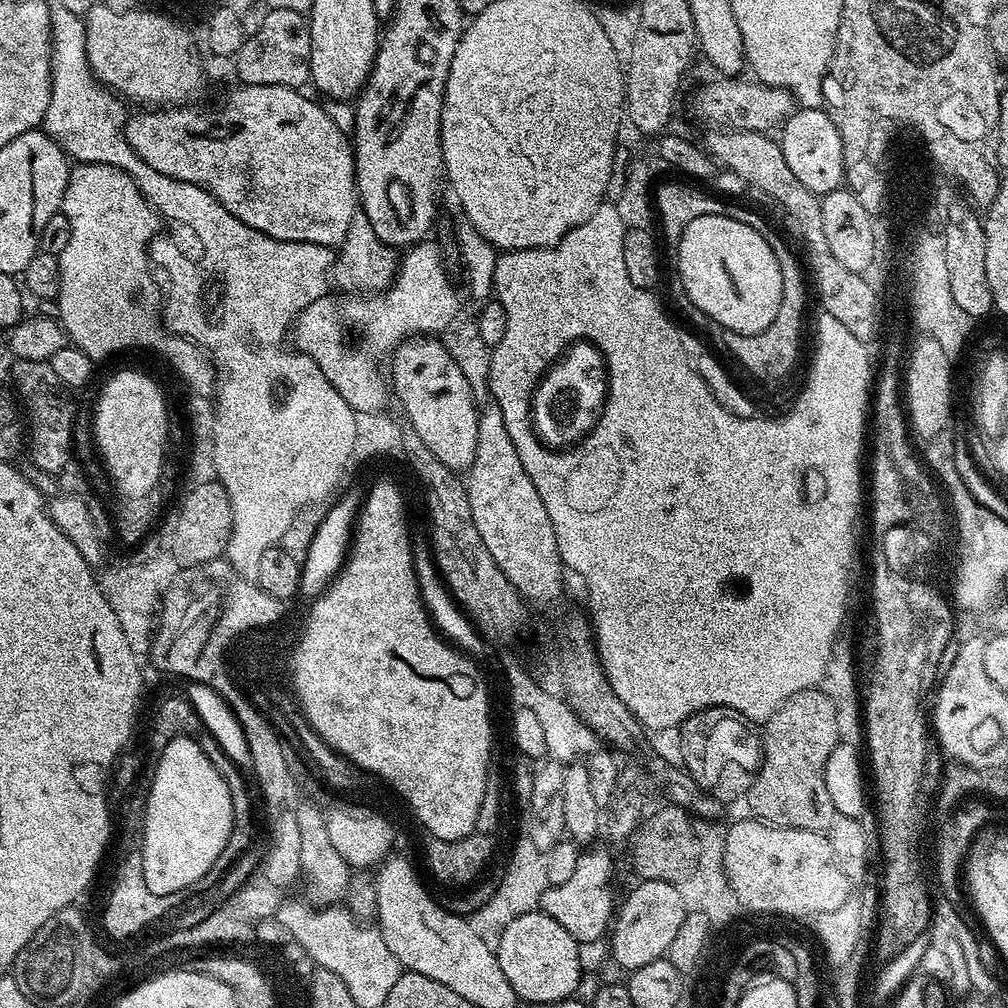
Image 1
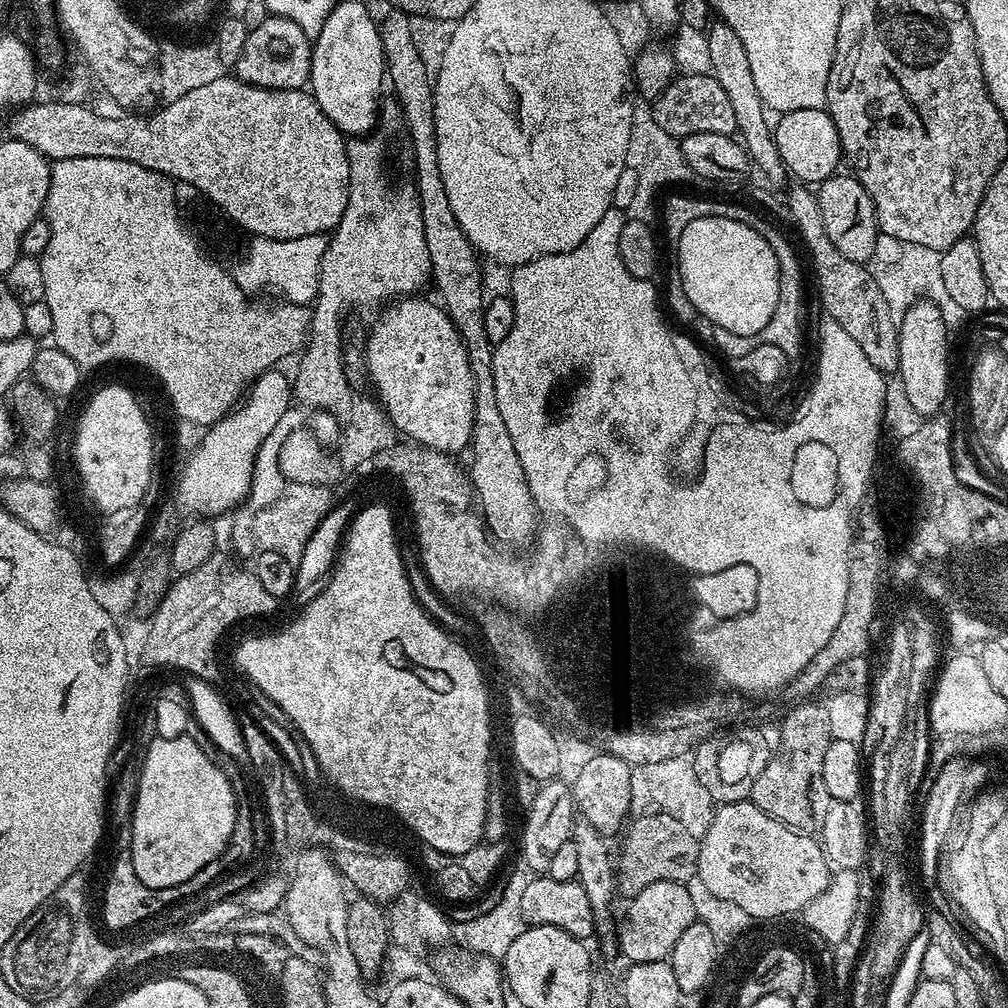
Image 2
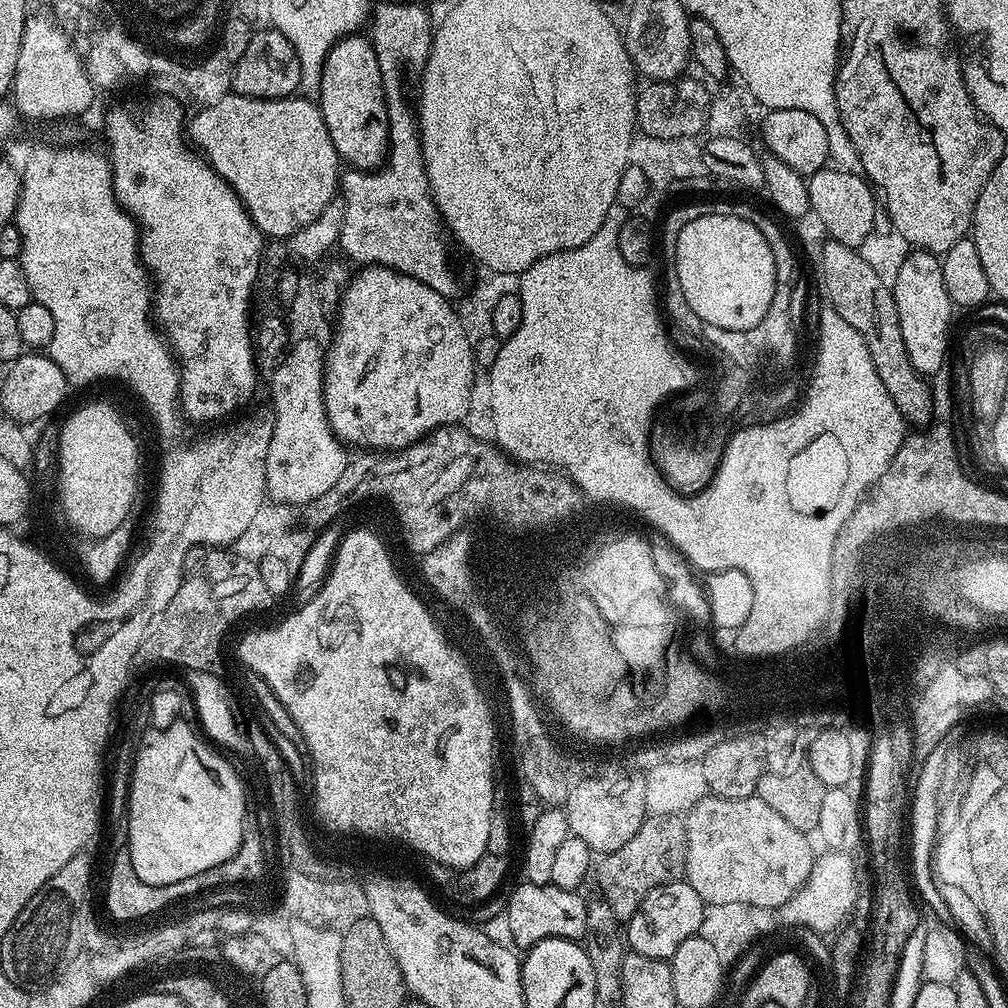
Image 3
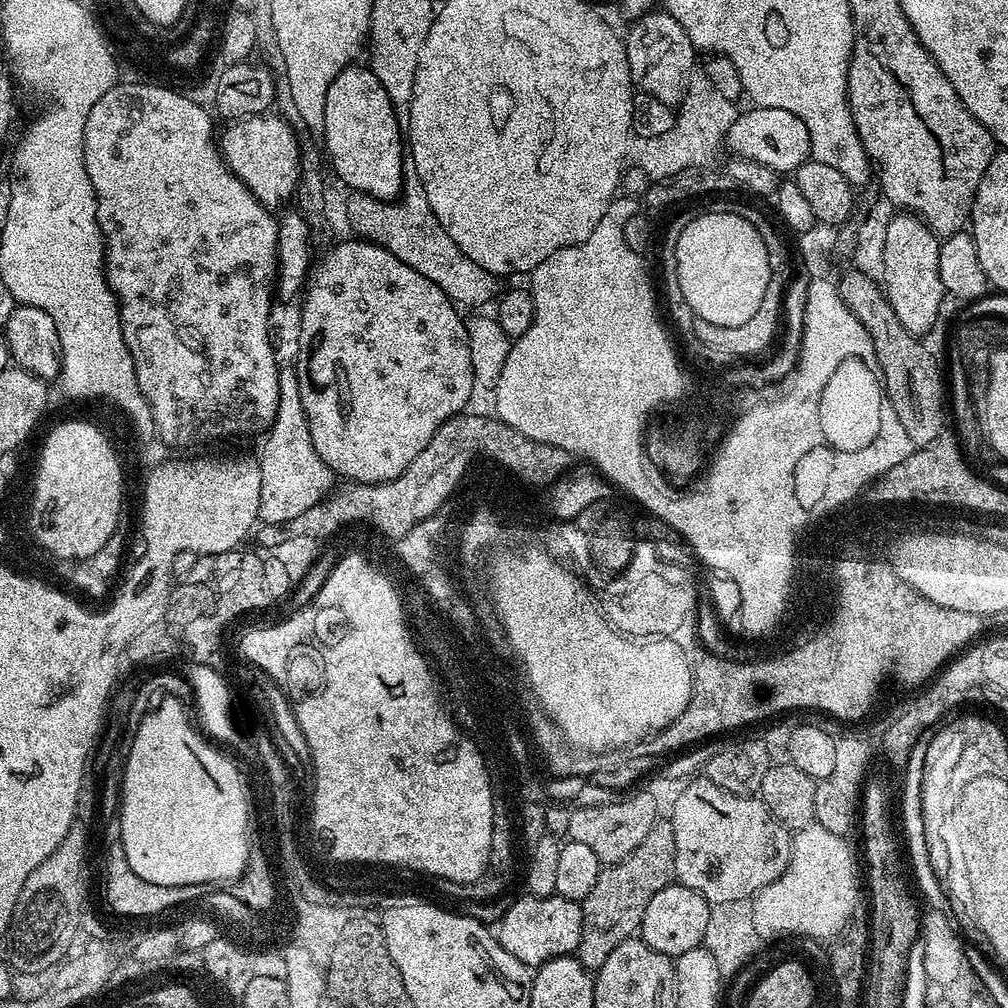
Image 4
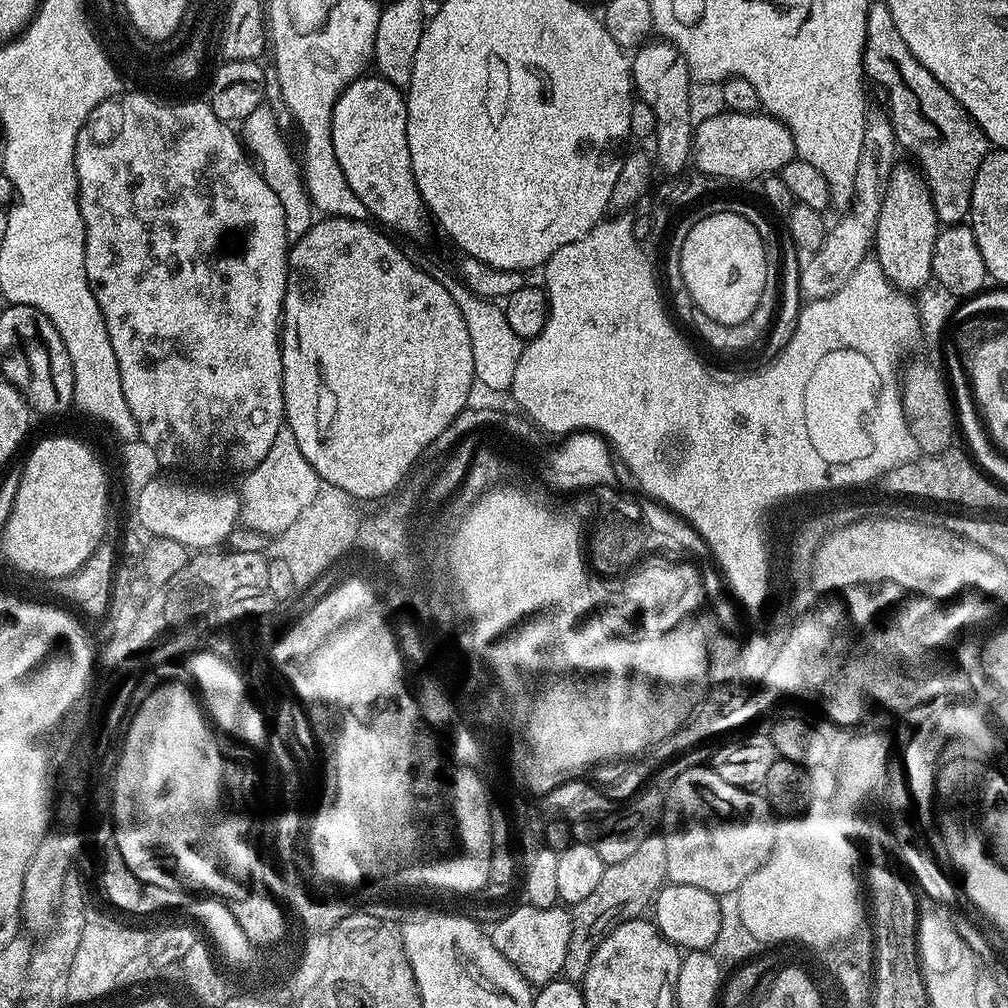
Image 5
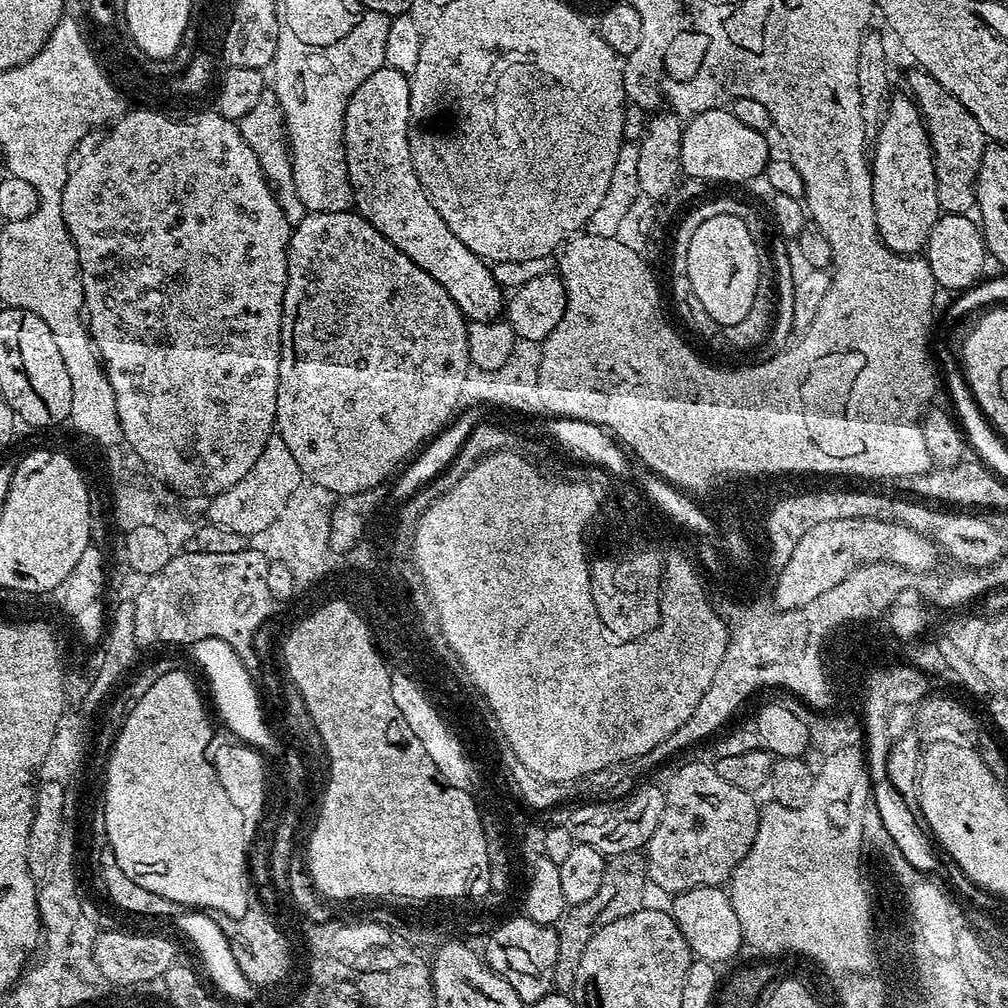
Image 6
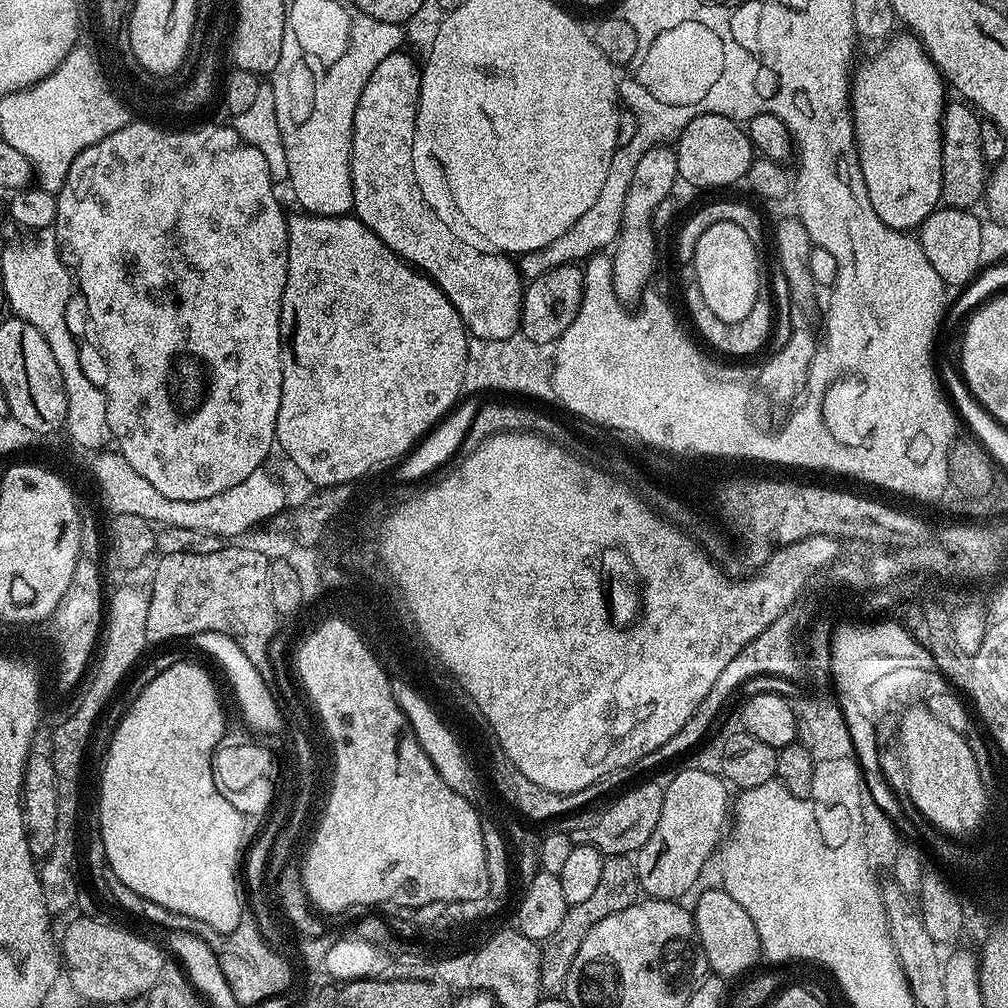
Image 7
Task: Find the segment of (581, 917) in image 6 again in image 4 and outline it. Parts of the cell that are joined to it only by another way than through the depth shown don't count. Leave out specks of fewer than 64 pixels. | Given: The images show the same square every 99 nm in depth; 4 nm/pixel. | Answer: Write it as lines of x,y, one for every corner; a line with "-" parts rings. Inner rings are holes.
668,818
657,819
656,825
642,838
642,843
622,862
601,867
598,882
590,889
590,894
580,904
582,910
582,938
574,953
580,965
595,970
610,958
610,950
622,941
635,937
640,930
642,914
650,906
650,898
658,894
670,883
676,874
674,866
674,834
672,821

